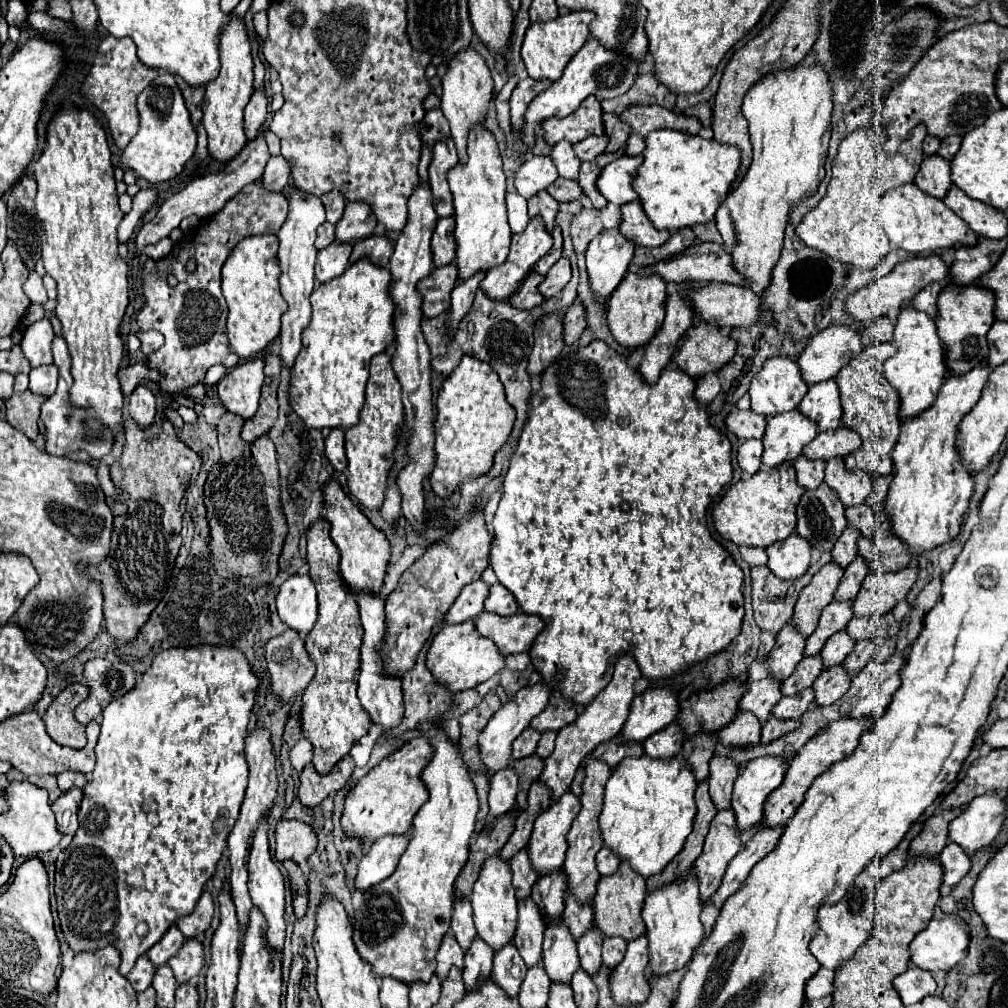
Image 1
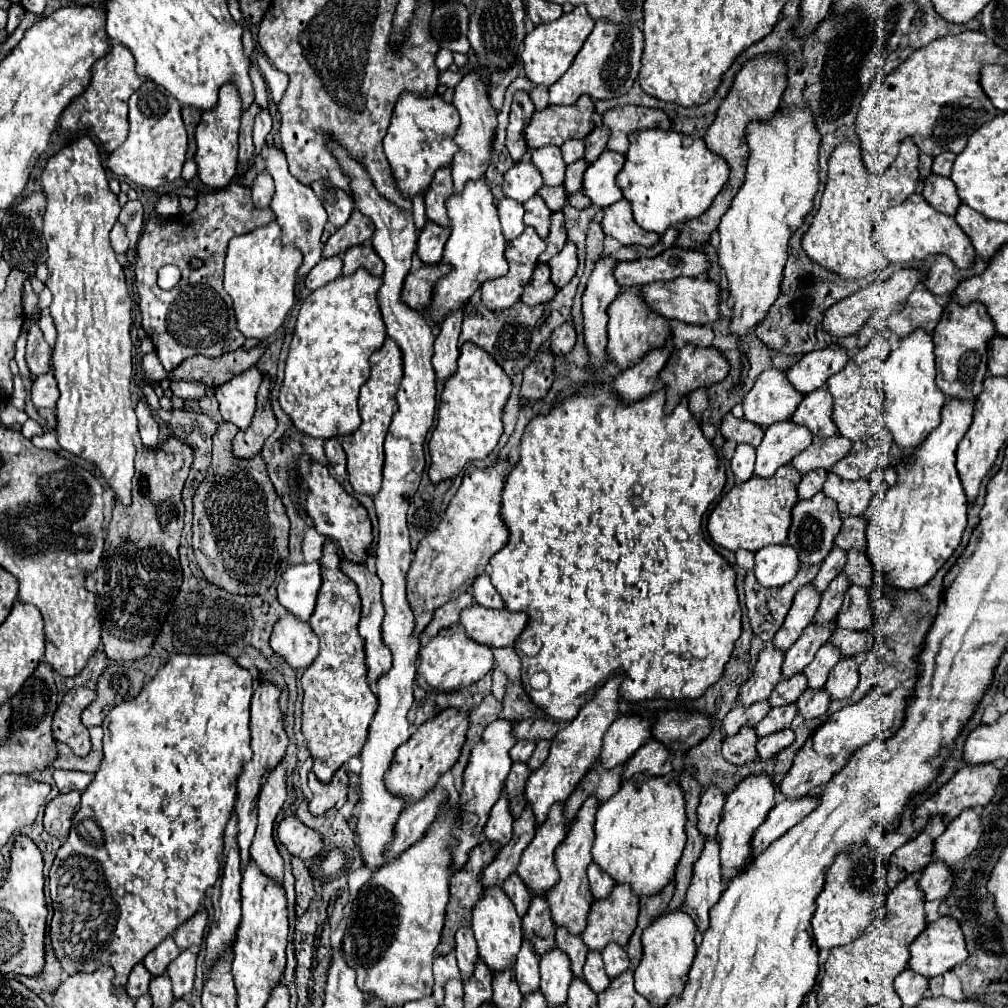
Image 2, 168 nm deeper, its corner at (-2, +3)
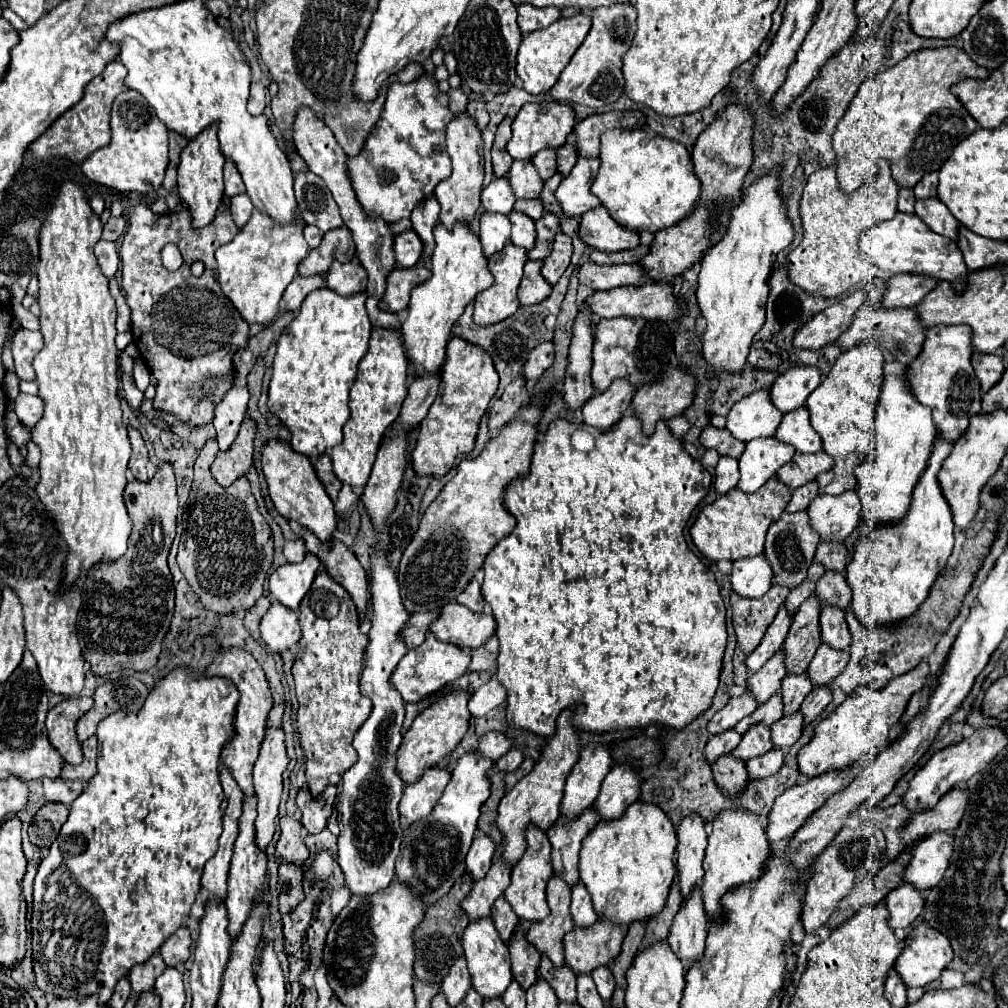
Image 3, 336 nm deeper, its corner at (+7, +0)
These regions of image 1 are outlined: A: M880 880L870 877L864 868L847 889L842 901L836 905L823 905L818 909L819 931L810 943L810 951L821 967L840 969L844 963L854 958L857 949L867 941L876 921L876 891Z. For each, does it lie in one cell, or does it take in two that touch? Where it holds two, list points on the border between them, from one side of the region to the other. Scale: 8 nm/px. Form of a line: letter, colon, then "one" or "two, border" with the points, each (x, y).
A: one

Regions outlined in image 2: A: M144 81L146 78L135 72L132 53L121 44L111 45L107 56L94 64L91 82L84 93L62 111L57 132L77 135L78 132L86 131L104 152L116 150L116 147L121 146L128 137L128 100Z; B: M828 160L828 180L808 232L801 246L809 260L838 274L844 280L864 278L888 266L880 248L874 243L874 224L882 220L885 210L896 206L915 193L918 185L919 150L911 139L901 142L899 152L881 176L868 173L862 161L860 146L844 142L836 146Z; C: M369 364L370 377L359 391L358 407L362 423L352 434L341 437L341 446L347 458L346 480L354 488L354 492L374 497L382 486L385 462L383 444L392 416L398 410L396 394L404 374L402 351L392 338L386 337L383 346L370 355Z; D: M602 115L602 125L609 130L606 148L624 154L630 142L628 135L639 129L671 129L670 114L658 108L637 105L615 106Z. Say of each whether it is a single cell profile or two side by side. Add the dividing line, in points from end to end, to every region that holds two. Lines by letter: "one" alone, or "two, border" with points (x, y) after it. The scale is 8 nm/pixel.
A: one
B: one
C: one
D: one

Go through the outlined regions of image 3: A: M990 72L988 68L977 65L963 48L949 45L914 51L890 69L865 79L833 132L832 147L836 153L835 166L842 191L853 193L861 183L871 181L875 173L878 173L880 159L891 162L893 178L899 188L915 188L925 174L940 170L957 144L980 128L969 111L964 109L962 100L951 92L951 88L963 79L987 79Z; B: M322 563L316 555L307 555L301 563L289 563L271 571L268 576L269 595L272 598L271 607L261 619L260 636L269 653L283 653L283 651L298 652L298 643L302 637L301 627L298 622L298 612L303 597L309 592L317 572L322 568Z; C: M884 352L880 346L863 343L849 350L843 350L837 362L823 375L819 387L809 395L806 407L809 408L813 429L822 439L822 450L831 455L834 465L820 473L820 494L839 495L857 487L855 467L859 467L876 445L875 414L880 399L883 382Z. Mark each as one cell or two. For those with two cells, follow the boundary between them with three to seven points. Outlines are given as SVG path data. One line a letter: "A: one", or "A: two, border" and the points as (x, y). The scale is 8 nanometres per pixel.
A: one
B: two, border (272, 600), (287, 606), (297, 614)
C: one

